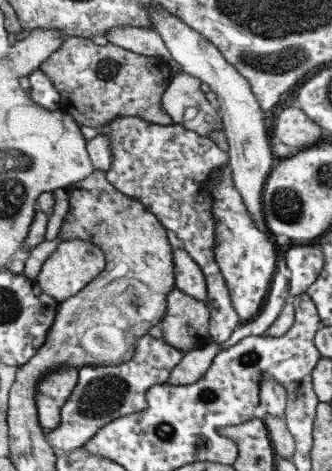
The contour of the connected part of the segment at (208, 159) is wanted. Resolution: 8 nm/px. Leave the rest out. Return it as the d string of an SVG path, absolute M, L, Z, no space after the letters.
M124 116L108 120L97 128L89 125L79 125L85 140L94 136L106 136L110 148L110 165L104 171L107 182L125 196L138 200L143 206L155 215L155 218L166 230L175 232L181 240L183 251L187 253L203 273L206 284L204 303L208 308L208 335L213 343L222 343L227 340L235 327L241 324L230 303L230 292L221 276L218 264L215 262L213 241L215 236L214 216L211 210L210 187L207 185L210 172L215 167L221 167L227 162L227 155L211 139L199 136L196 132L183 128L180 124L158 125L148 123L146 120L135 116Z

